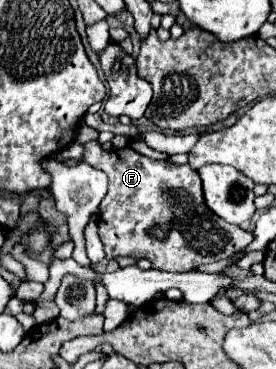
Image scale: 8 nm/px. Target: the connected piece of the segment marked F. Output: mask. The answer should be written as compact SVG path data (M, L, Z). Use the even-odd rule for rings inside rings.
M97 140L83 144L83 150L83 162L109 176L109 190L99 204L99 236L107 260L117 256L147 258L157 270L189 272L201 264L227 260L253 240L251 232L227 224L207 208L201 178L189 164L151 160L131 146L103 150Z

